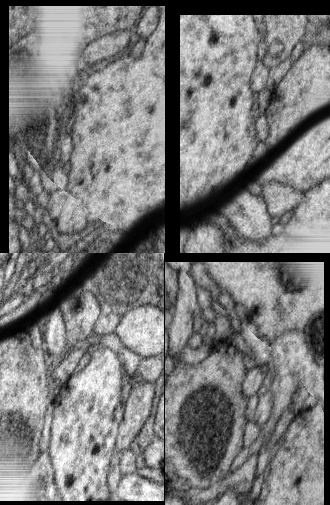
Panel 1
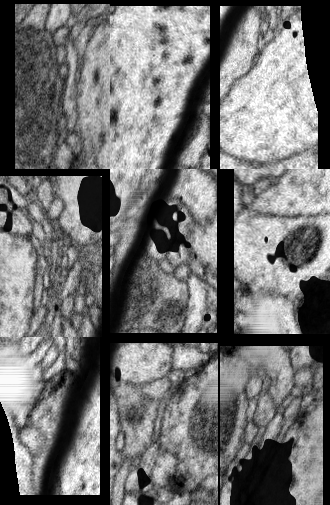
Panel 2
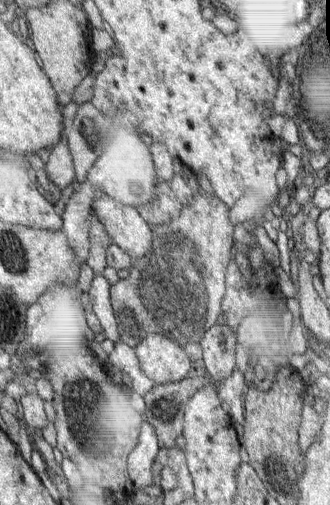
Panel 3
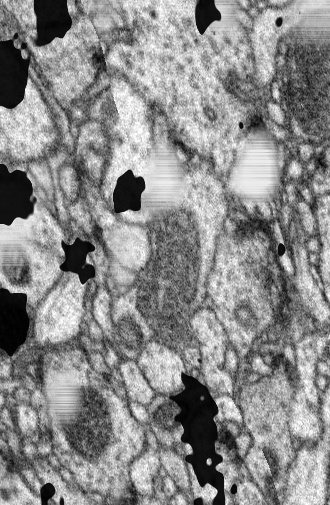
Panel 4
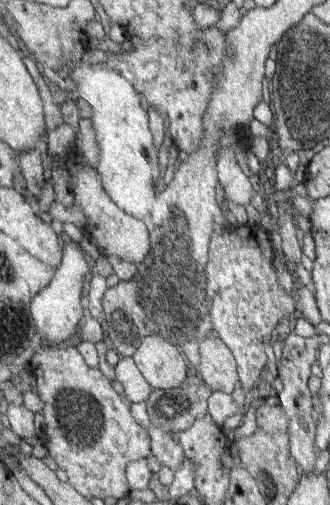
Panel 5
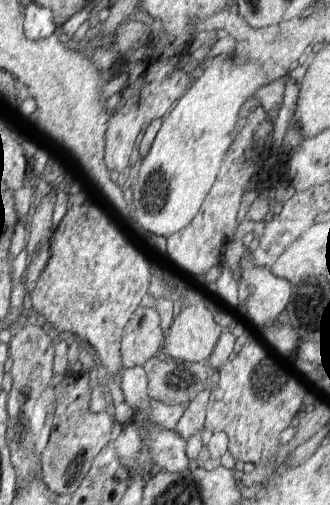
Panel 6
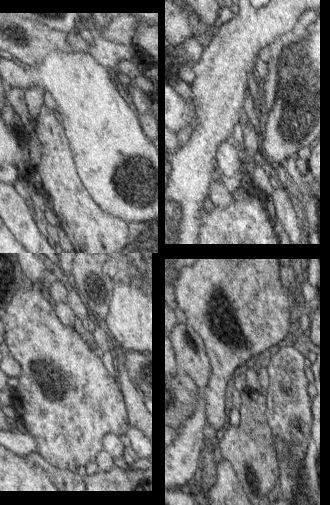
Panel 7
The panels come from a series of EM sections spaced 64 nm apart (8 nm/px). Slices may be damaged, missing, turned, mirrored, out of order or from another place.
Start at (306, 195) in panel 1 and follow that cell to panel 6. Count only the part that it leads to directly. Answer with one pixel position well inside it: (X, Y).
(299, 212)

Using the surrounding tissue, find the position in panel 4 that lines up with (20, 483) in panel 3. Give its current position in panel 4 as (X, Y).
(16, 498)

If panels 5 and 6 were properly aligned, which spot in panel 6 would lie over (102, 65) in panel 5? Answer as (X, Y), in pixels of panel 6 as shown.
(210, 81)

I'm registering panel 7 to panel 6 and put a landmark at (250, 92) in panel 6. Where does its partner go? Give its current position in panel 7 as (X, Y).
(61, 91)

